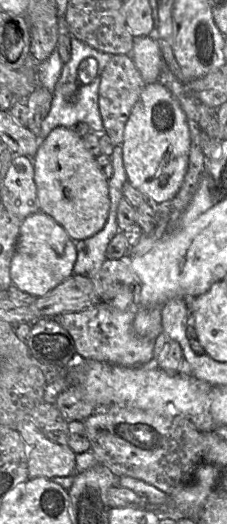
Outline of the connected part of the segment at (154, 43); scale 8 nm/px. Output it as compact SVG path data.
M147 35L134 37L131 58L146 84L159 81L165 67L158 41Z

